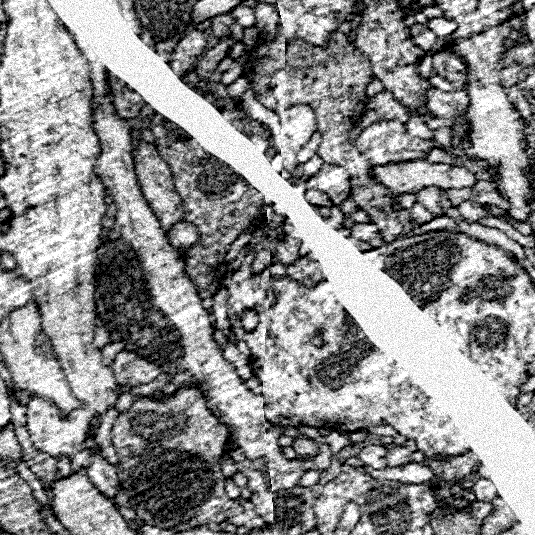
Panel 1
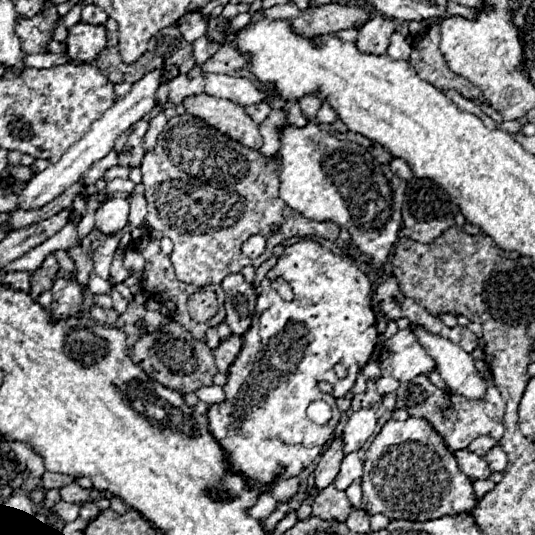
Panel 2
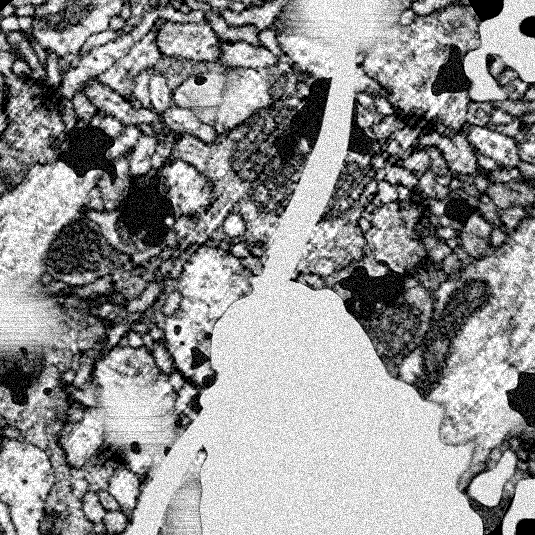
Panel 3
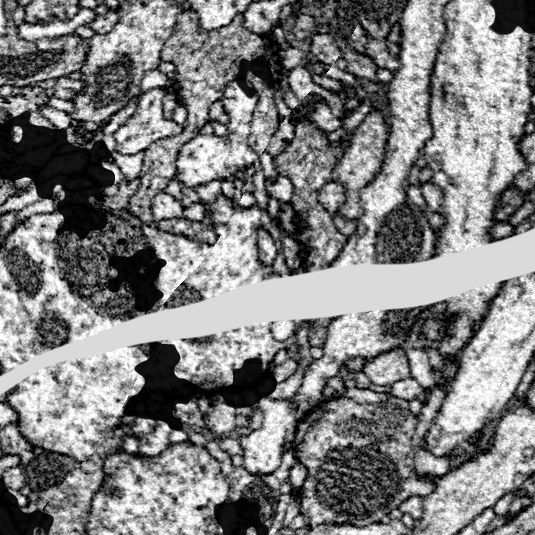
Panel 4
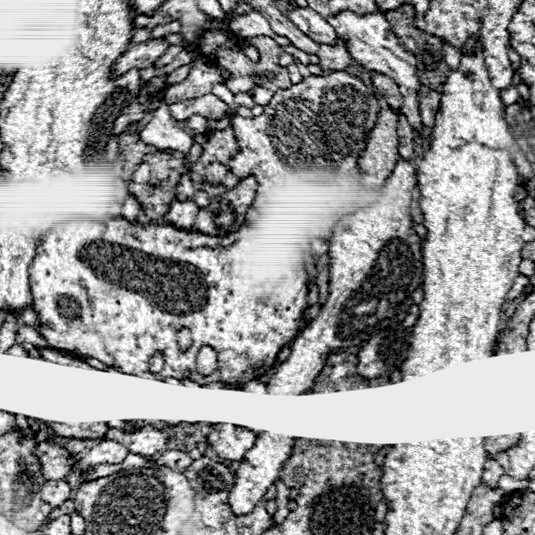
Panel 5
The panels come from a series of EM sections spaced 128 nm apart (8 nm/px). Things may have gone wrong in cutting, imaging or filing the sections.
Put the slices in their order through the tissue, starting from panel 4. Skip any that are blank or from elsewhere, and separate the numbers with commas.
4, 1, 5, 2, 3

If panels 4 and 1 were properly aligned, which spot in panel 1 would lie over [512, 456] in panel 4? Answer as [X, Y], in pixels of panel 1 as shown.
[15, 448]

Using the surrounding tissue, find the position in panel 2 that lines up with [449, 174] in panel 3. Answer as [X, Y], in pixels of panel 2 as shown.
[78, 221]

